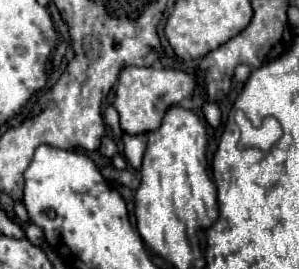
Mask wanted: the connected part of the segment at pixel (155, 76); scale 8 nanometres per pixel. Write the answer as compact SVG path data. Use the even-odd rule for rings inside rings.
M124 67L114 91L114 107L120 115L120 127L130 133L146 133L160 127L164 113L180 105L182 99L192 97L196 81L190 73L178 69L154 69L154 67Z

